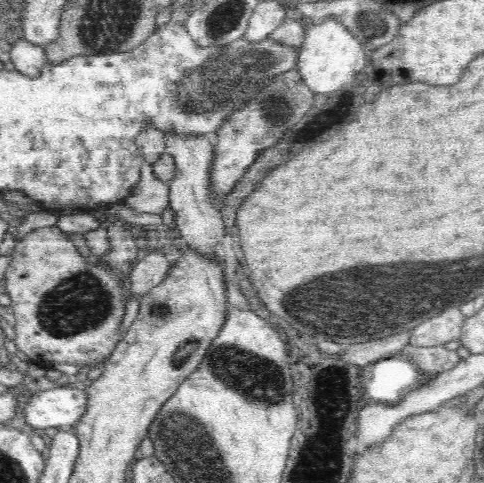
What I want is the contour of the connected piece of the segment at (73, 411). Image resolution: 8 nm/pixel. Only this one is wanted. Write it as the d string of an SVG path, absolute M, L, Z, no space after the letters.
M73 386L37 392L22 410L26 428L74 428L88 408L88 394Z

